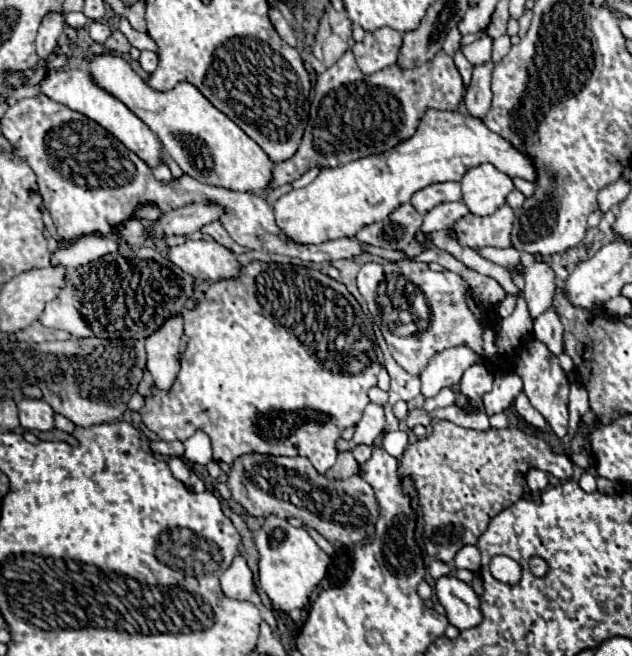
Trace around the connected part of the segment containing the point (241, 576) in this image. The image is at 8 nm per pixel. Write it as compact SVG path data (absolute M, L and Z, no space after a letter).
M238 554L232 566L220 576L220 588L222 594L232 600L250 600L250 596L254 594L256 588L252 582L252 572L242 554Z

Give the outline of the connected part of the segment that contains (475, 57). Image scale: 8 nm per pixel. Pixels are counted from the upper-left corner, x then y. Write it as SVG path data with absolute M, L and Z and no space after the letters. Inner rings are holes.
M486 36L486 38L482 38L482 40L476 40L476 42L472 42L472 44L462 46L460 50L462 50L462 54L466 56L466 60L468 60L470 64L474 64L474 66L484 64L484 62L488 62L488 60L490 60L490 52L492 52L492 38L490 38L490 36Z

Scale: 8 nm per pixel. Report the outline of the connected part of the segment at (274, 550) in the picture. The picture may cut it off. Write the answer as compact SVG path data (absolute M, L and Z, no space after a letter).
M270 516L264 522L264 526L258 532L254 532L254 544L260 554L258 582L272 600L272 604L286 614L296 608L304 608L310 600L310 594L326 576L330 556L310 538L310 534L304 528L294 528L292 524L276 516Z

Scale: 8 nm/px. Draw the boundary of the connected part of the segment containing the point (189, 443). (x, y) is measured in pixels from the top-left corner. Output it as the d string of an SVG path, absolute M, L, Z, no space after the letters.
M198 430L184 442L184 446L186 446L184 458L190 464L208 464L212 460L212 446L210 446L210 438L206 432Z

